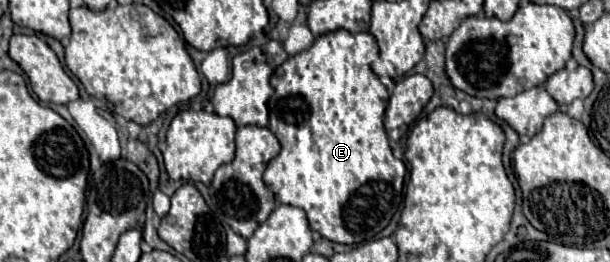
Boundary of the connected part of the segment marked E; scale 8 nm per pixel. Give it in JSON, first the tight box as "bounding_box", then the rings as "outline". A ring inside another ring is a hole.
{"bounding_box":[263,29,405,245],"outline":[[[339,29],[317,37],[311,49],[289,57],[271,77],[275,93],[269,99],[269,129],[279,139],[281,151],[269,161],[263,181],[275,193],[277,203],[303,209],[311,229],[335,243],[357,245],[371,241],[389,225],[403,199],[405,165],[393,157],[383,129],[389,93],[371,71],[371,61],[377,55],[379,47],[371,33],[349,33]]]}

